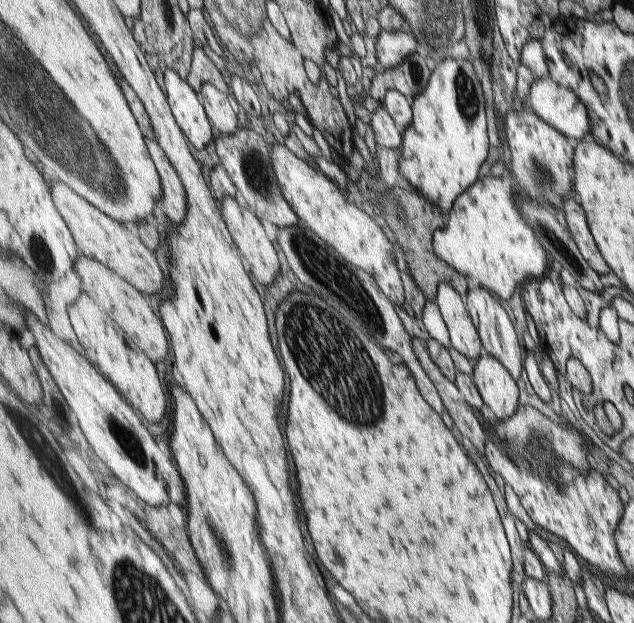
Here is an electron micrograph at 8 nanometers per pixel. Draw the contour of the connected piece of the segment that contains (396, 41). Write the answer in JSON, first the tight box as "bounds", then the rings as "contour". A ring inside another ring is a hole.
{"bounds":[375,29,417,70],"contour":[[[382,29],[375,44],[379,67],[383,70],[394,69],[417,50],[416,36],[408,29],[389,32]]]}

